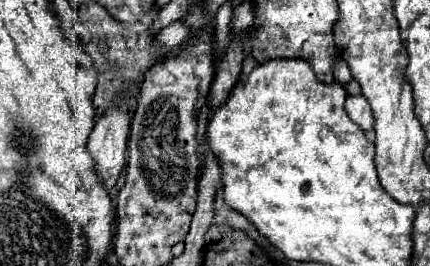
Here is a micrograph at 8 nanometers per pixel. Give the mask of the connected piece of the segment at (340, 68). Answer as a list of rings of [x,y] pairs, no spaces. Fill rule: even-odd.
[[[338,60],[338,62],[336,62],[336,66],[334,66],[334,76],[336,76],[336,80],[338,80],[342,86],[346,86],[346,84],[352,80],[352,74],[350,74],[350,70],[348,70],[348,66],[346,66],[344,60]]]

